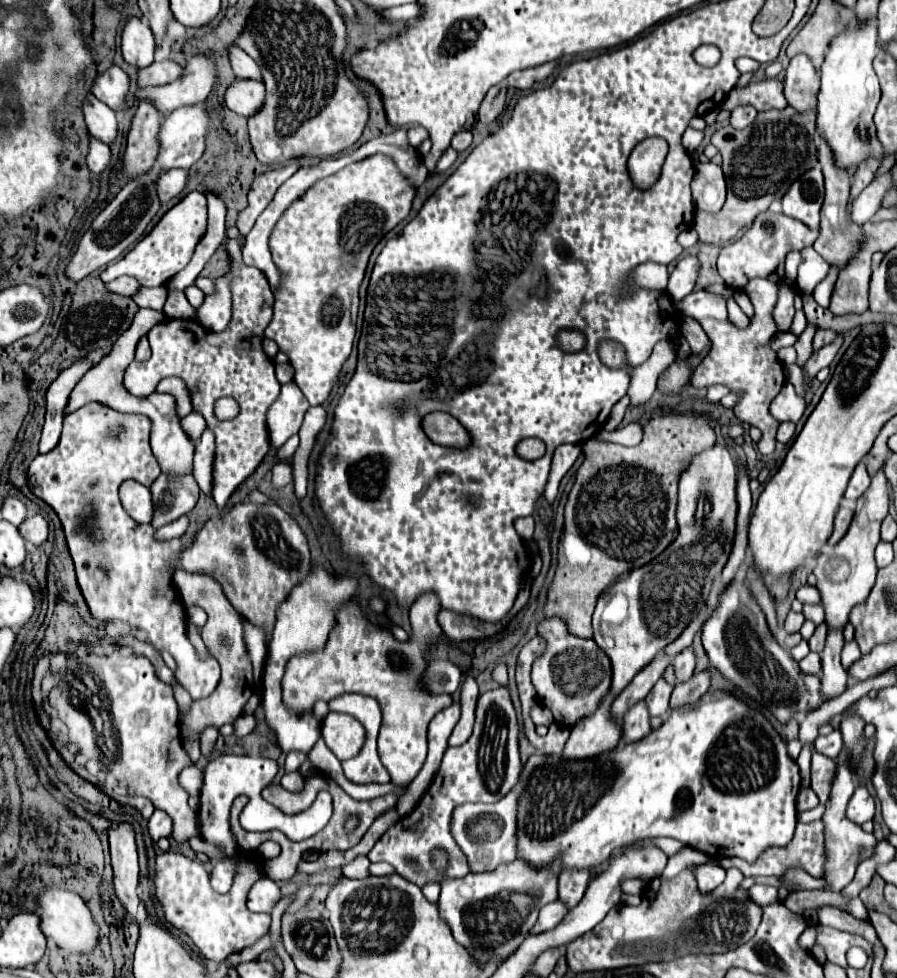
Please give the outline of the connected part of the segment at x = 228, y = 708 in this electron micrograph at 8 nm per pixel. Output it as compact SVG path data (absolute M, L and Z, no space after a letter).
M177 569L173 575L173 587L175 587L181 603L201 605L201 609L209 615L207 623L201 629L201 637L203 637L209 653L221 665L221 681L219 681L217 689L209 697L205 697L201 701L193 701L193 705L187 711L179 709L181 729L185 729L191 735L201 735L207 727L221 727L225 723L233 723L241 715L243 705L249 701L249 697L253 693L253 669L251 669L247 651L243 647L241 615L239 615L239 611L233 609L233 605L225 597L221 585L209 575L187 573L183 569Z

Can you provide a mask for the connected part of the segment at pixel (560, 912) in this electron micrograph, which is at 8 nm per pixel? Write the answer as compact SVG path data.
M553 901L553 903L545 905L545 907L539 911L537 923L533 925L533 929L531 929L529 933L543 933L543 931L553 929L565 915L567 915L567 907L565 907L561 901Z

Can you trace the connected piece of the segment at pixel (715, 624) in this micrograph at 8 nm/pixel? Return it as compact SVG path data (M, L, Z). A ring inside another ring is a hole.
M733 579L725 587L701 631L703 649L711 665L717 667L733 685L769 707L777 721L787 723L795 711L807 713L823 701L819 693L819 677L803 675L791 653L775 641L761 607L743 581Z

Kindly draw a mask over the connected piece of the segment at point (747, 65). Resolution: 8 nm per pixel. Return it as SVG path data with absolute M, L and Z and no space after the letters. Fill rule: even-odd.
M741 57L736 60L736 67L740 73L755 73L757 69L761 67L761 63L759 63L759 61L755 61L755 59Z

